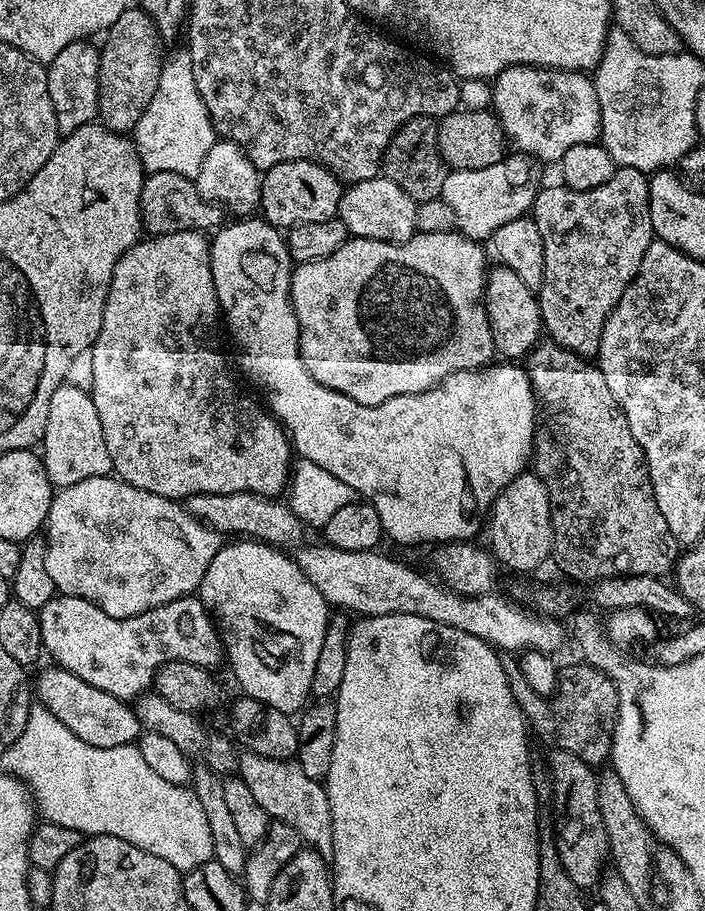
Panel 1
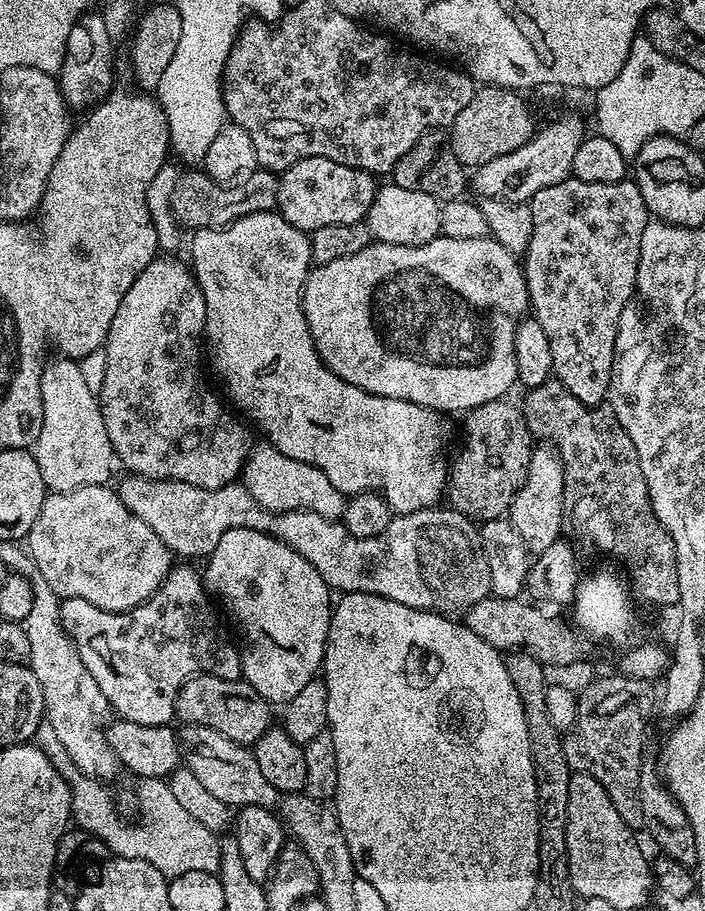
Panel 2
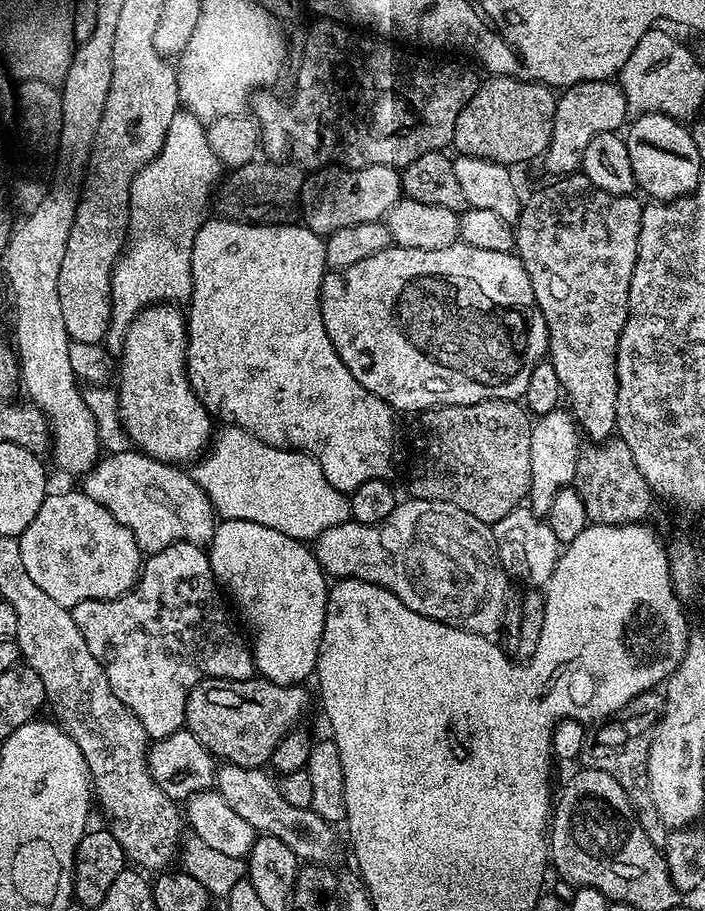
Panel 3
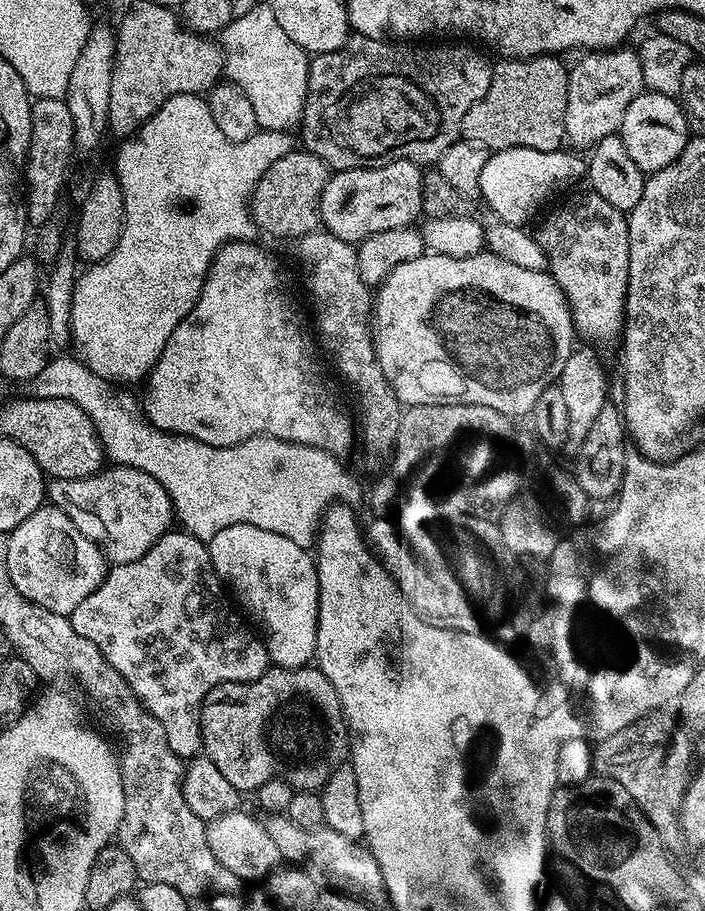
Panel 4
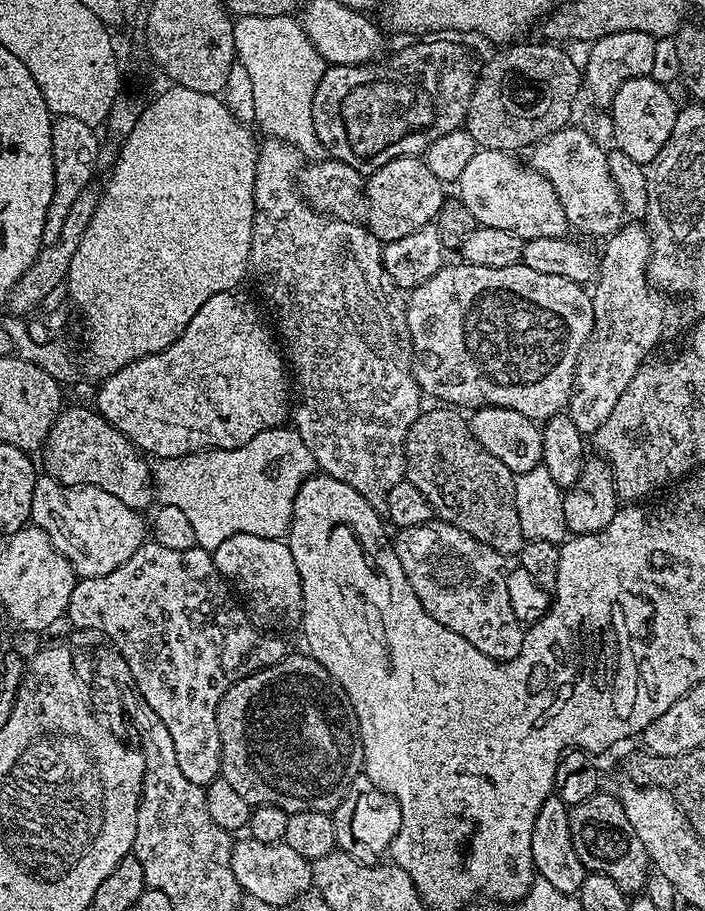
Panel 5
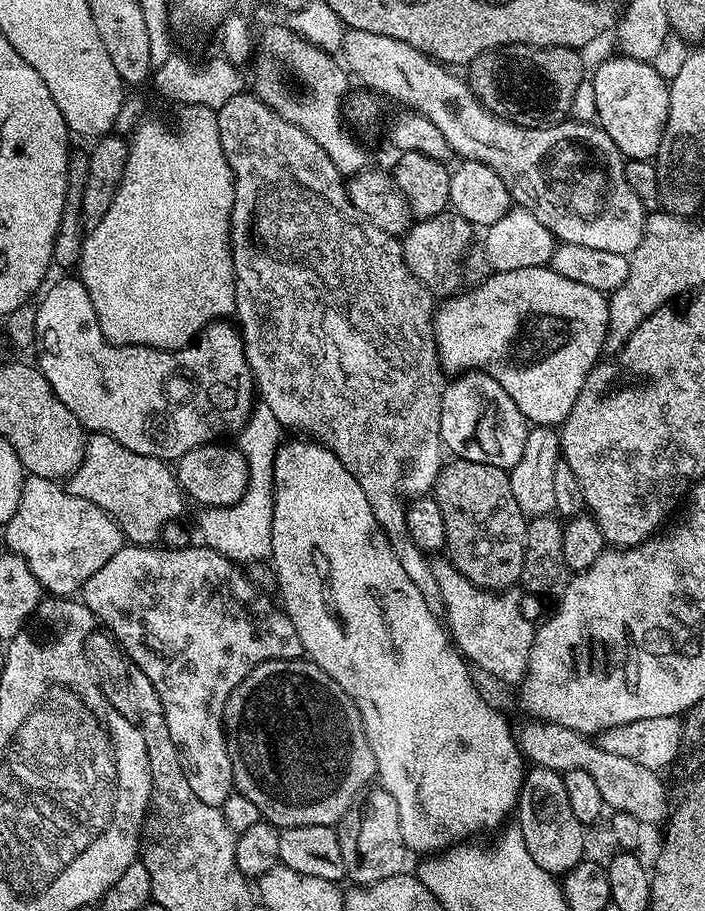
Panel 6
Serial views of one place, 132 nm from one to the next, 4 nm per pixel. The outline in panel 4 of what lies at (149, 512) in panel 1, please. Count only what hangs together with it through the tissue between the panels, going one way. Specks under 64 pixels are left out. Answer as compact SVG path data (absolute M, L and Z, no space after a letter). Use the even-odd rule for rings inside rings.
M42 506L7 533L6 570L10 570L10 582L30 602L42 606L47 612L71 617L74 606L89 594L94 594L108 575L110 567L100 547L86 538L70 522L70 518L60 508Z

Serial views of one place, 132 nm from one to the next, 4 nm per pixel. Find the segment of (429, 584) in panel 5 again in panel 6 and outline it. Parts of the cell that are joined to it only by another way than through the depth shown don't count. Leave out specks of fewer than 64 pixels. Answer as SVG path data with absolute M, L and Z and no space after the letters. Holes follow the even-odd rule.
M447 559L432 564L443 604L442 616L453 643L469 665L489 672L504 684L519 685L528 673L528 659L534 635L533 621L522 618L520 596L512 590L501 593L476 588Z

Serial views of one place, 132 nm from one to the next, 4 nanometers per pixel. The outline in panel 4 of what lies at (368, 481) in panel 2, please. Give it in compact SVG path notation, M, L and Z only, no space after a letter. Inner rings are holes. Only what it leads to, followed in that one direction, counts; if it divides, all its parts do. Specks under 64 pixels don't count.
M234 240L223 244L218 250L216 257L212 259L212 265L208 271L206 282L200 291L198 302L190 310L182 322L170 334L162 354L156 360L156 365L146 377L143 385L144 396L142 395L142 407L148 422L160 428L164 432L172 432L176 436L189 436L198 442L206 442L215 448L225 448L234 446L238 442L246 442L252 436L273 436L279 440L289 440L295 444L305 444L326 450L331 456L344 458L344 455L355 445L358 440L358 432L354 427L354 420L347 416L340 409L340 404L336 401L336 396L332 393L332 388L328 385L328 380L324 377L324 372L320 369L320 360L316 357L318 344L314 339L313 333L304 329L304 320L300 317L300 312L296 309L294 301L288 297L288 292L284 289L284 284L280 281L280 268L272 261L272 256L264 248L259 248L259 243L246 240Z

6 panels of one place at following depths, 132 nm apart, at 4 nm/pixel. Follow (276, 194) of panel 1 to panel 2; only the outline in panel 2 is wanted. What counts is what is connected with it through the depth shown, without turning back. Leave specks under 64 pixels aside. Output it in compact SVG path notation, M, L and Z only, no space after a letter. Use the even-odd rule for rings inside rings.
M302 158L279 173L275 211L290 226L309 234L322 226L358 224L367 217L377 187L377 177L366 170L342 166L342 162L330 158Z

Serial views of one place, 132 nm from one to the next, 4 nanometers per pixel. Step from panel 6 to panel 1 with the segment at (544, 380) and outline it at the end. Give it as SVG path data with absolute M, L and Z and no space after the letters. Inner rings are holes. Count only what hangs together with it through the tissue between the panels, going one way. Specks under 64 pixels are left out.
M460 231L421 232L410 237L401 244L378 242L361 236L350 238L330 258L322 258L318 262L297 264L292 270L292 309L298 318L300 327L300 357L306 370L322 386L330 386L330 390L338 390L338 394L346 394L346 398L354 398L354 402L362 402L362 406L378 406L390 398L409 396L425 392L441 384L450 374L480 370L493 363L496 347L492 341L492 331L488 315L484 309L484 285L486 283L486 263L484 264L483 243L468 239Z

